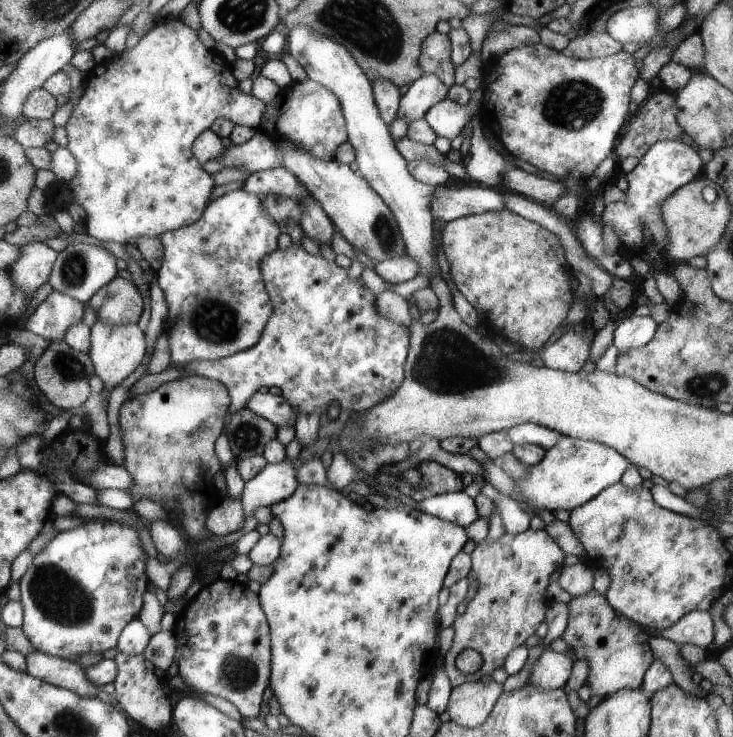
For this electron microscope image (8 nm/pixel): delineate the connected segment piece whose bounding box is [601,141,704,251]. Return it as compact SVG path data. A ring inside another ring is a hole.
M659 141L651 145L648 152L638 158L637 165L624 177L627 180L627 188L622 192L622 197L603 207L601 221L603 226L610 227L614 231L620 245L638 250L645 241L644 233L648 233L649 240L655 244L660 251L663 245L668 244L666 226L660 213L661 202L670 196L674 190L693 181L701 175L704 162L689 144L682 141Z

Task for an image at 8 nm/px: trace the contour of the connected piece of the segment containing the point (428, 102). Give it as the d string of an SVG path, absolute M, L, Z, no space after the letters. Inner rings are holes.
M422 74L400 96L394 118L403 119L407 125L415 119L421 119L430 106L446 98L448 88L435 75Z

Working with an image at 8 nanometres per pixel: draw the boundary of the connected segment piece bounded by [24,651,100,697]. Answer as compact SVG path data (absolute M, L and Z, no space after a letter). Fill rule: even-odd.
M33 651L24 657L26 673L43 682L75 691L82 697L94 697L94 692L100 688L91 684L82 667L71 659L62 659L43 651Z

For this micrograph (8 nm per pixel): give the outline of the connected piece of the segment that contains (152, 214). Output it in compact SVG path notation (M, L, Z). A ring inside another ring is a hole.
M175 17L175 20L169 20L169 22L156 20L152 28L137 41L137 44L131 50L111 56L99 65L95 71L88 74L81 96L76 100L70 117L64 124L67 135L67 142L64 147L75 159L76 173L70 181L56 183L52 191L56 191L59 185L65 185L67 190L61 190L63 202L67 198L67 202L75 202L75 204L83 208L85 234L93 236L93 238L101 240L101 242L111 240L111 242L126 244L140 236L160 237L161 234L167 231L189 226L202 216L209 193L214 188L212 176L204 168L201 168L201 164L189 150L189 146L193 144L199 133L210 128L211 123L216 118L224 118L230 120L234 125L256 129L259 120L261 120L263 107L264 104L259 99L239 90L237 80L233 78L233 74L229 70L229 64L218 53L213 52L213 49L207 50L199 42L197 34L189 26L185 26L181 20L177 20L177 17Z

